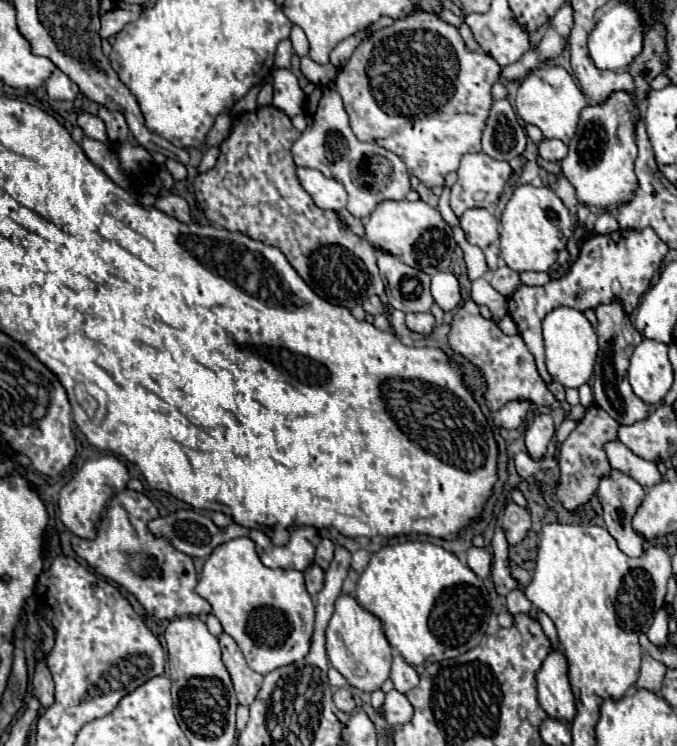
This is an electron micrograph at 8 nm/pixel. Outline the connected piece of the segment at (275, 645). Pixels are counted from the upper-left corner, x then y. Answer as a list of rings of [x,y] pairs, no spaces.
[[[238,537],[234,541],[228,541],[226,545],[220,545],[218,549],[214,549],[210,559],[204,563],[204,569],[202,569],[198,585],[196,585],[196,593],[212,605],[212,613],[222,623],[224,631],[238,643],[238,647],[244,653],[246,663],[256,673],[266,675],[278,667],[290,665],[290,663],[306,657],[306,653],[310,649],[312,627],[314,627],[314,603],[306,591],[304,575],[294,569],[264,567],[256,555],[254,543],[248,537]]]

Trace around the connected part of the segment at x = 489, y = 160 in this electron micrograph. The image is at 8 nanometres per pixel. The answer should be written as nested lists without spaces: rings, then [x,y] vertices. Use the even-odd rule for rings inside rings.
[[[468,153],[462,157],[460,161],[460,169],[458,169],[458,179],[456,183],[450,187],[450,207],[452,211],[462,217],[464,211],[468,209],[476,209],[476,207],[490,207],[492,203],[496,203],[508,183],[512,175],[512,167],[506,161],[498,161],[486,153]]]

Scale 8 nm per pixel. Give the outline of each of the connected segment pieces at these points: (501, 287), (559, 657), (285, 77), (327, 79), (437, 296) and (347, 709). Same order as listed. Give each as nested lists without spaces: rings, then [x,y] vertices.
[[[500,265],[500,267],[494,271],[494,277],[492,277],[490,285],[492,285],[498,293],[502,293],[504,297],[510,297],[510,295],[522,285],[522,281],[520,281],[520,275],[518,275],[516,271],[512,271],[512,269],[506,267],[506,265]]]
[[[552,649],[538,671],[538,701],[550,717],[566,723],[572,723],[576,717],[576,701],[568,683],[568,665],[562,649]]]
[[[274,67],[272,69],[272,85],[274,85],[274,101],[272,105],[284,111],[288,117],[302,113],[304,109],[304,91],[298,85],[298,79],[292,71]]]
[[[302,57],[300,59],[300,69],[304,73],[304,77],[308,81],[312,81],[314,85],[332,85],[336,79],[336,67],[334,65],[318,65],[316,61],[312,61],[310,57]]]
[[[442,271],[432,277],[432,297],[444,311],[454,311],[462,303],[460,281],[454,273]]]
[[[342,687],[342,689],[334,691],[334,705],[344,713],[352,713],[356,709],[356,703],[354,703],[352,693],[350,693],[348,687]]]

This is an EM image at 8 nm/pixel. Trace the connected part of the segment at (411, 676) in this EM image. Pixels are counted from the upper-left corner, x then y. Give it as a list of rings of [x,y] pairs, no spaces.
[[[394,651],[392,657],[394,657],[394,661],[392,661],[390,679],[392,679],[394,687],[396,687],[396,691],[408,693],[410,689],[414,689],[414,687],[418,685],[418,681],[420,681],[420,679],[418,679],[418,673],[416,673],[414,667],[410,667],[410,665],[402,659],[402,655],[400,655],[398,651]]]

